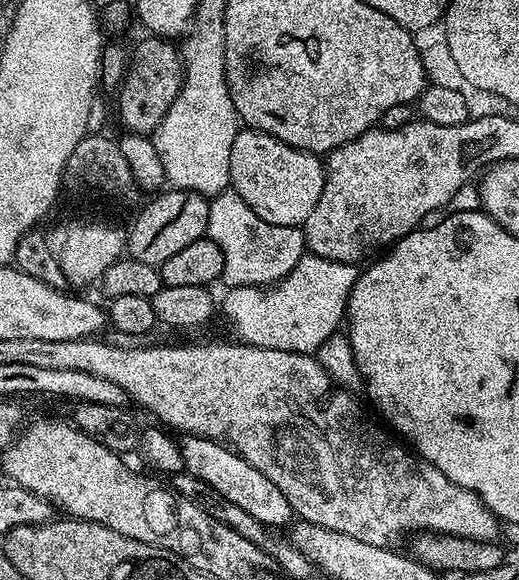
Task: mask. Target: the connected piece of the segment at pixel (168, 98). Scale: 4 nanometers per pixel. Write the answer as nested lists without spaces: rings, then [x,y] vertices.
[[[152,34],[145,36],[137,44],[137,49],[132,49],[129,57],[129,69],[121,80],[121,87],[116,93],[117,108],[121,111],[121,124],[126,133],[139,136],[149,136],[159,122],[171,110],[171,102],[181,89],[185,77],[185,70],[181,66],[178,49],[168,39],[158,38]]]

